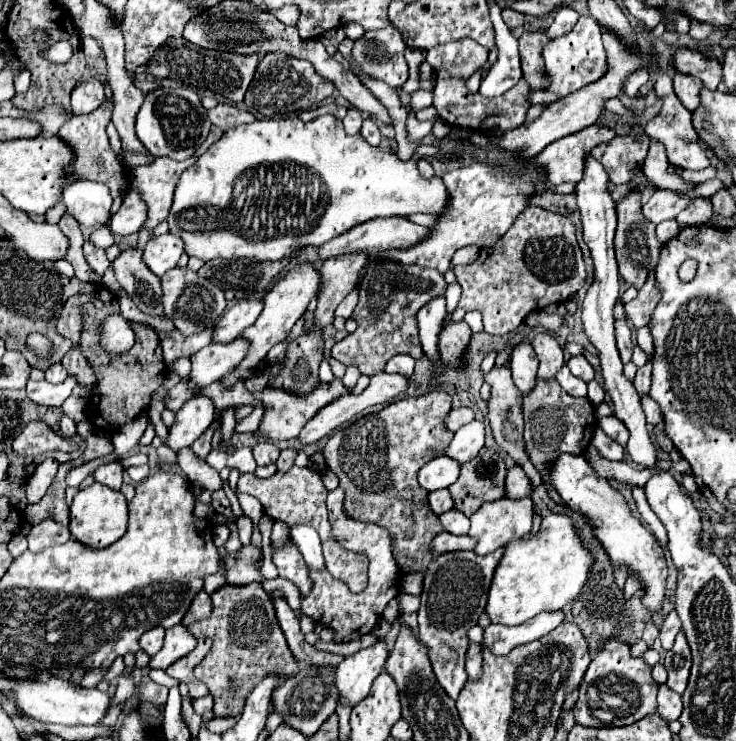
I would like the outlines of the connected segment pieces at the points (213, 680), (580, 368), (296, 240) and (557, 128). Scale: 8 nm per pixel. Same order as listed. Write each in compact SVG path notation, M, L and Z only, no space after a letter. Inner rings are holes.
M252 582L246 586L226 584L226 588L218 588L214 594L210 594L210 600L210 618L204 618L202 622L192 622L188 626L194 636L208 636L212 640L210 652L194 668L194 676L198 676L210 688L210 696L214 698L214 716L236 718L242 714L250 690L254 690L254 686L262 678L274 674L280 676L280 680L286 680L292 678L300 670L300 666L292 658L282 628L278 626L272 598L264 592L260 582ZM230 678L236 678L238 684L234 696L228 692Z
M574 356L574 358L570 358L568 368L570 368L570 372L572 372L574 376L582 378L584 382L594 380L594 368L588 364L588 360L586 360L584 356Z
M320 116L316 120L310 120L310 122L302 122L300 118L284 118L284 120L254 120L250 124L242 124L242 126L236 126L236 128L230 128L224 132L224 136L212 144L208 148L206 154L202 154L188 170L182 172L180 180L178 180L178 186L174 190L174 204L170 208L170 214L168 214L168 224L170 224L170 232L176 234L178 238L184 240L184 246L186 246L186 254L188 256L196 256L204 262L208 260L214 260L214 258L258 258L258 260L282 260L286 256L290 256L294 250L298 250L300 246L322 246L324 242L340 236L342 232L350 230L352 226L358 226L366 220L372 220L372 218L380 218L380 216L410 216L414 212L426 212L426 214L440 214L444 208L446 208L446 202L448 202L448 194L446 194L446 188L442 184L442 180L438 176L434 176L432 180L424 180L418 170L416 170L416 162L410 160L410 162L402 162L398 160L396 154L392 152L382 152L380 148L374 148L370 146L360 134L356 136L350 136L344 132L344 126L342 126L342 120L338 120L336 116ZM178 226L222 226L222 228L216 228L216 230L196 230L196 232L186 232L186 230L180 230Z
M606 30L602 32L602 40L604 40L606 54L608 54L608 72L606 72L600 80L596 80L596 82L584 86L582 90L578 90L578 92L574 92L574 94L570 94L570 96L566 96L566 98L560 98L560 100L554 102L554 104L550 104L534 122L526 122L526 124L522 124L520 128L514 128L514 130L510 130L510 132L504 132L500 138L494 140L494 144L496 144L498 148L506 150L506 152L512 152L512 154L514 154L514 150L526 150L526 158L532 158L532 156L536 156L542 148L546 148L550 142L560 140L562 136L576 134L576 132L580 132L582 128L588 128L590 124L594 124L594 122L598 120L600 112L602 112L604 102L606 102L608 98L616 98L616 96L622 92L622 84L624 84L624 80L628 78L628 74L634 72L636 68L648 68L650 62L652 62L652 56L642 56L640 52L630 54L630 52L626 50L626 46L624 46L614 34L610 34L610 32L606 32Z

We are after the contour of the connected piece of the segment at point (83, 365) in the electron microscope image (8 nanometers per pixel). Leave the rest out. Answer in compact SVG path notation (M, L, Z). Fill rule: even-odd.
M72 348L64 360L62 360L62 366L68 370L70 376L76 378L76 382L80 386L86 386L86 388L92 388L94 382L96 382L96 376L94 376L94 370L90 368L90 364L86 362L86 358L78 352L78 348Z

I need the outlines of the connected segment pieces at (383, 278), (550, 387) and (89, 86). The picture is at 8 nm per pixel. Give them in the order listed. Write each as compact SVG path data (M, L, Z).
M396 262L372 264L360 282L360 302L352 314L352 318L358 322L358 328L354 334L348 334L344 340L332 346L332 358L336 358L346 366L356 366L360 374L366 374L366 376L374 376L382 372L386 362L396 354L408 354L414 360L422 358L416 314L426 302L430 302L430 298L438 298L438 294L444 294L444 292L446 292L446 280L436 270L422 268L422 266L400 266Z
M538 378L534 388L528 394L524 394L524 398L522 398L522 416L524 416L526 454L528 454L530 462L536 466L536 470L540 472L542 482L544 482L548 494L552 496L552 500L560 506L566 506L562 502L562 498L554 492L554 486L548 484L546 476L548 476L552 462L560 454L578 456L590 446L590 440L592 440L594 430L598 426L596 416L594 416L594 406L588 402L588 398L574 398L566 392L560 394L560 384L556 380L544 382Z
M90 76L72 90L72 114L94 112L104 102L104 82Z

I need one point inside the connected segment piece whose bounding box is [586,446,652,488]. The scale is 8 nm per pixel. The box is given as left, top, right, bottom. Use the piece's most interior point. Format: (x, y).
(620, 471)

